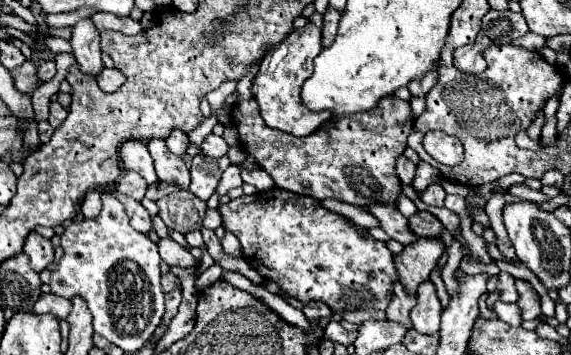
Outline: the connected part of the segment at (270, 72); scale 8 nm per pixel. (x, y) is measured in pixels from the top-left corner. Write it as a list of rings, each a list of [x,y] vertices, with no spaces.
[[[310,22],[300,30],[292,30],[280,46],[275,46],[264,56],[250,90],[260,106],[260,114],[266,126],[288,132],[292,136],[308,136],[330,118],[326,112],[308,112],[308,108],[300,104],[300,88],[304,80],[314,72],[312,60],[320,54],[320,50],[320,28]]]

